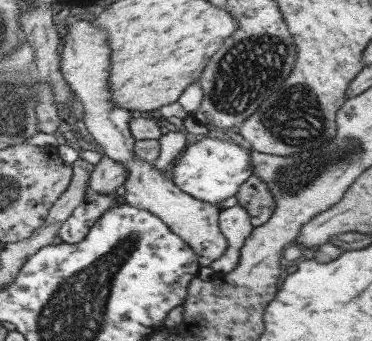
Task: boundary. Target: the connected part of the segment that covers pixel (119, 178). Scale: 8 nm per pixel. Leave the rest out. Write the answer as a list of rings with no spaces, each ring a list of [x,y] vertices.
[[[103,156],[96,164],[90,180],[90,188],[98,193],[115,194],[129,177],[127,166],[123,162]]]

